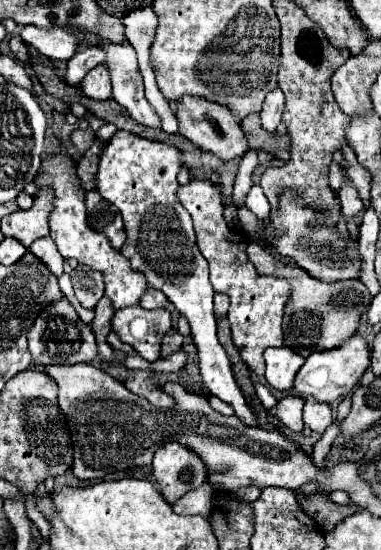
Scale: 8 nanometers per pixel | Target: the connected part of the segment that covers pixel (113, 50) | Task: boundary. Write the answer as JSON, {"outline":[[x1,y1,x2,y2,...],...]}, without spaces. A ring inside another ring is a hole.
{"outline":[[101,41,107,51,105,63,111,69,113,99,127,109,127,113,147,127,161,127,159,117,143,95,143,77,139,71,135,49,129,43]]}

